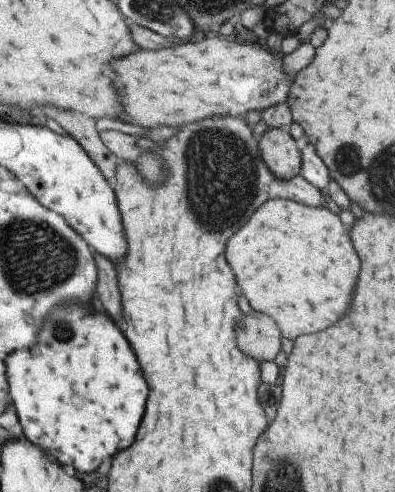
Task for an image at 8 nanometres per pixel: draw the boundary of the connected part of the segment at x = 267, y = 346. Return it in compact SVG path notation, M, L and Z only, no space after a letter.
M264 314L244 316L236 324L236 344L238 348L255 358L259 364L262 361L273 361L280 349L280 334L272 318Z

